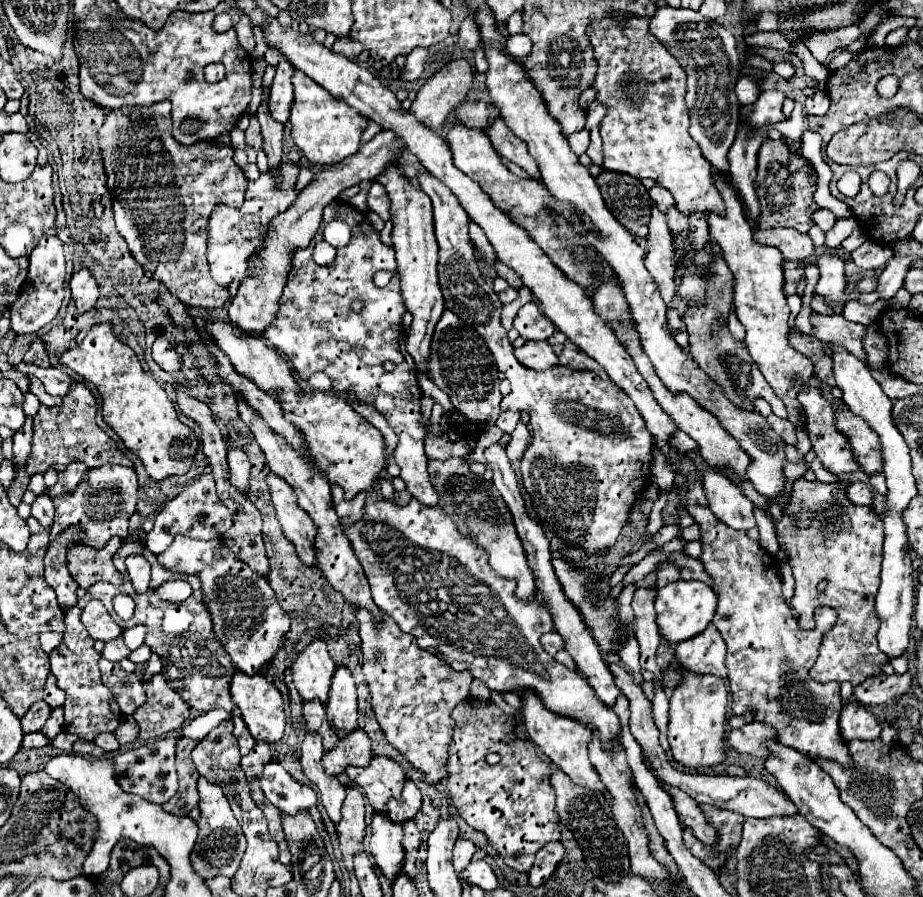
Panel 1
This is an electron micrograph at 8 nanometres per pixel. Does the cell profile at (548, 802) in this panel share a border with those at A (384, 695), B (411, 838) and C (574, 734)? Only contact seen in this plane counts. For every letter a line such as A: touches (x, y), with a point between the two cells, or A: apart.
A: touches (451, 737)
B: apart
C: touches (538, 749)

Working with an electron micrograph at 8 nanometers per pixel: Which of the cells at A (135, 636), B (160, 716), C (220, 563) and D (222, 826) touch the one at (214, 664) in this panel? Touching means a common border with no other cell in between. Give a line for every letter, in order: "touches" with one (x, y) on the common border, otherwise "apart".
A: touches (137, 625)
B: touches (175, 691)
C: touches (203, 604)
D: apart

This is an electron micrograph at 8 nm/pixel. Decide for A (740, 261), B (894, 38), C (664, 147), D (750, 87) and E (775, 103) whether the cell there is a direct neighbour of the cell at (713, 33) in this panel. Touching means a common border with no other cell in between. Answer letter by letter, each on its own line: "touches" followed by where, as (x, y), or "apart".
A: touches (723, 174)
B: apart
C: touches (692, 137)
D: touches (735, 91)
E: touches (739, 116)

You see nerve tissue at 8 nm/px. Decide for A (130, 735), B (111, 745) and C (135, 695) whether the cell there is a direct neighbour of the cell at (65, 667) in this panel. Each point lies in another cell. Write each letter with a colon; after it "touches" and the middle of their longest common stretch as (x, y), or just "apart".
A: touches (118, 724)
B: touches (103, 733)
C: touches (108, 688)

